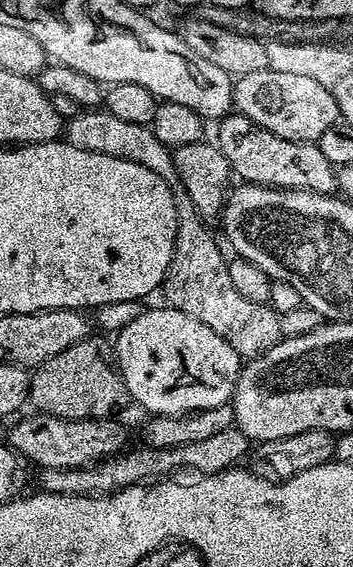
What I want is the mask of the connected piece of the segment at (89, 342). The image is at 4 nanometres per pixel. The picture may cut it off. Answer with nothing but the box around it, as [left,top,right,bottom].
[28,336,130,420]

